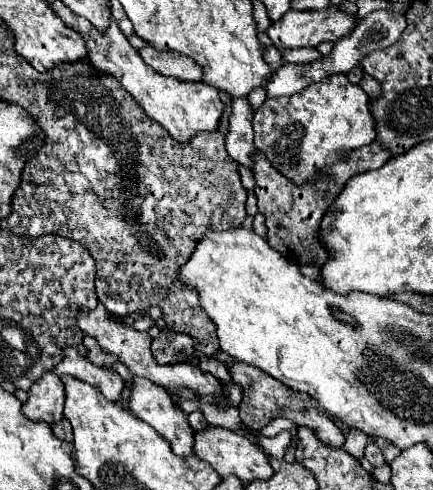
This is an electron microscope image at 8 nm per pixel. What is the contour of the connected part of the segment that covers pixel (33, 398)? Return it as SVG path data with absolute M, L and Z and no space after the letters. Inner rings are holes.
M48 372L32 384L28 404L24 404L24 414L30 420L44 420L46 424L56 424L58 420L62 420L64 401L62 376L56 372ZM34 390L40 390L40 394L36 394Z

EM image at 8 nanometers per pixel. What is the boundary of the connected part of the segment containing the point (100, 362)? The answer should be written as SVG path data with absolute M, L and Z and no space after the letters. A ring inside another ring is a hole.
M88 336L84 338L84 346L86 346L86 350L88 350L88 360L90 360L92 364L96 364L96 366L106 366L106 364L116 362L116 360L110 358L108 354L100 352L98 346L92 346L92 338L88 338Z

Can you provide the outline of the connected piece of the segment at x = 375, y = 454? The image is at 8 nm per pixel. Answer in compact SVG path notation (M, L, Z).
M368 444L366 446L366 460L376 468L376 466L382 466L382 464L386 464L386 460L384 460L384 456L382 456L382 452L380 452L380 448L376 446L376 444Z

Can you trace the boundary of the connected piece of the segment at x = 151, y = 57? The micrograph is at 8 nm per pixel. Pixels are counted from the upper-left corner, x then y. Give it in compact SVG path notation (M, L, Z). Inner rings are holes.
M142 48L140 50L144 62L148 62L156 72L172 78L180 78L186 82L198 82L202 78L202 66L192 62L192 58L184 58L180 54L168 54L168 50Z

